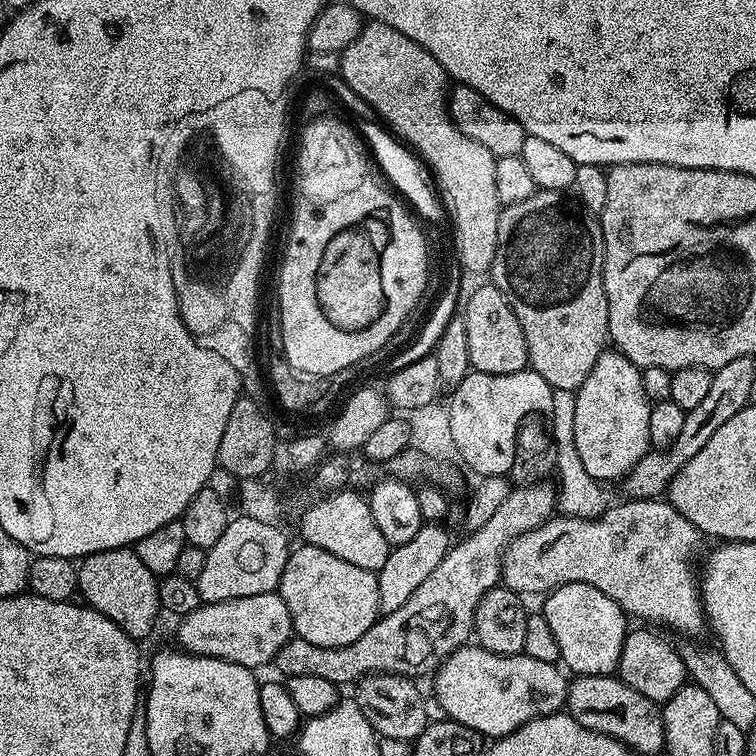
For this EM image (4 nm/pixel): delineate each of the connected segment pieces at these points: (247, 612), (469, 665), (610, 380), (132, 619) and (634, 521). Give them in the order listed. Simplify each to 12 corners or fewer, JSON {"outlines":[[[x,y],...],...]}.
{"outlines":[[[279,591],[201,603],[183,651],[260,670],[294,636]],[[479,646],[436,669],[449,720],[485,738],[561,711],[556,664]],[[606,350],[577,388],[586,474],[623,481],[650,451],[642,372]],[[135,549],[77,569],[83,601],[142,640],[161,611],[158,578]],[[667,499],[556,514],[503,587],[593,584],[629,617],[706,628],[702,533]]]}

